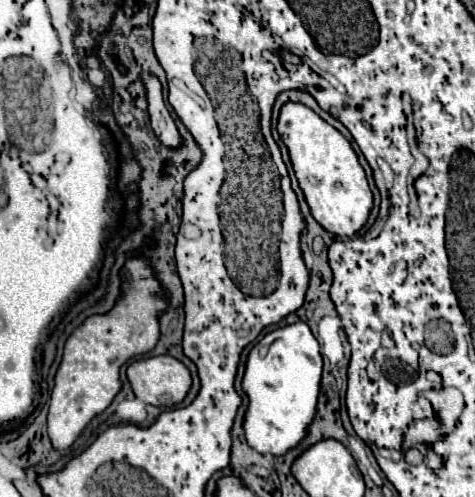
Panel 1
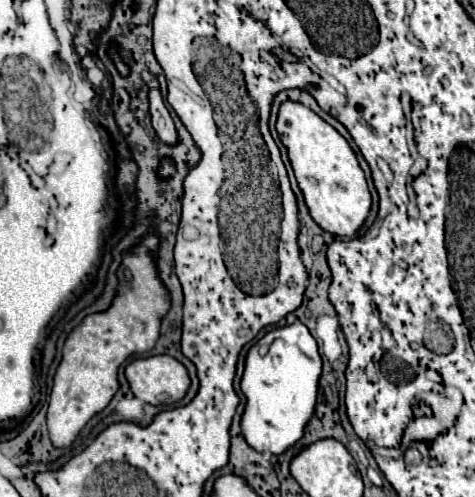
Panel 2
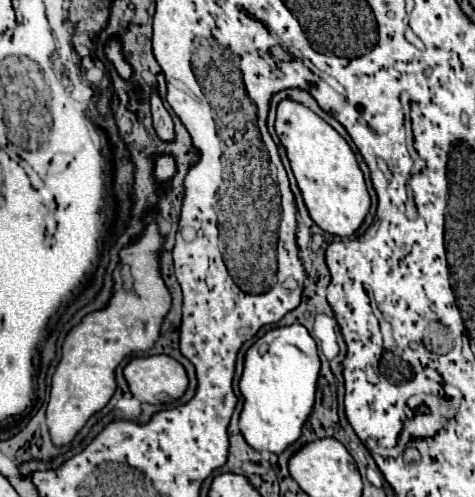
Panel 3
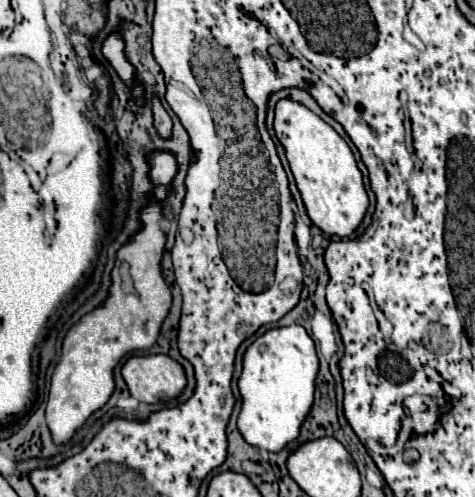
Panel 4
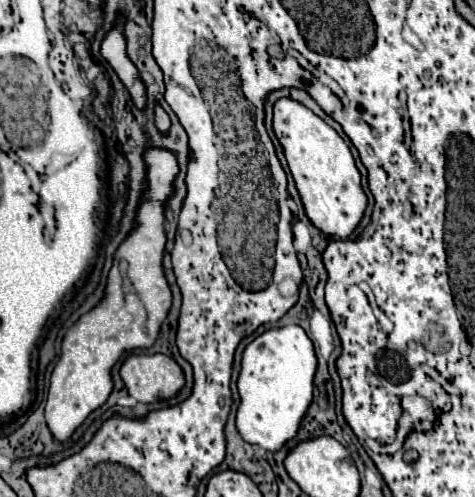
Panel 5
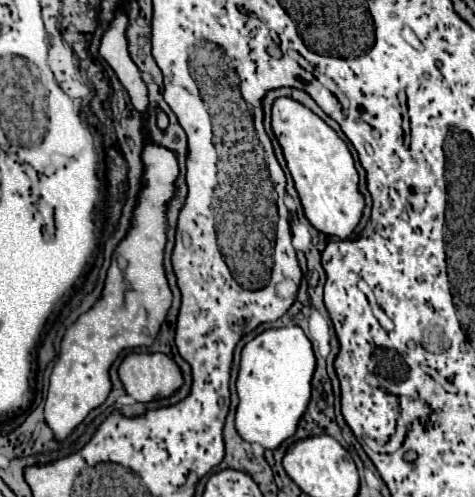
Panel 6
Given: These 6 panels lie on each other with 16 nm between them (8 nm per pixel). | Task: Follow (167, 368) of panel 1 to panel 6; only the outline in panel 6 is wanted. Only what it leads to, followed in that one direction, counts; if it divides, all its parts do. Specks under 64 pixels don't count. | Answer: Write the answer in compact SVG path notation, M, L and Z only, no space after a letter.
M128 354L118 376L128 396L138 402L152 402L154 398L166 398L182 386L180 368L166 354Z

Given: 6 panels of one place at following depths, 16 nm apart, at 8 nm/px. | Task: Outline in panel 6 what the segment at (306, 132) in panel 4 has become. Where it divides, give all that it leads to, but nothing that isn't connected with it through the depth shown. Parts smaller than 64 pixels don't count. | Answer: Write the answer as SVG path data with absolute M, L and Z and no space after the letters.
M292 98L274 100L272 132L282 146L286 166L308 222L322 234L348 238L360 222L364 196L358 192L358 172L344 140L310 108Z

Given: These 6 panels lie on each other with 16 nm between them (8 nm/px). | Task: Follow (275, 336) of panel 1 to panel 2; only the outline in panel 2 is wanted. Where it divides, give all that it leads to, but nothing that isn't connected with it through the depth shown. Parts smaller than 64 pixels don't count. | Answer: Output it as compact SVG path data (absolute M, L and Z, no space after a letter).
M300 322L266 332L248 350L240 380L240 390L246 398L240 428L254 450L282 454L302 438L302 430L314 412L320 370L322 360L318 344Z

